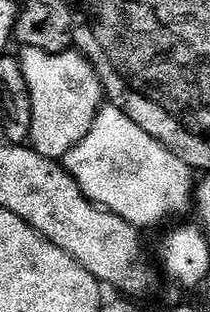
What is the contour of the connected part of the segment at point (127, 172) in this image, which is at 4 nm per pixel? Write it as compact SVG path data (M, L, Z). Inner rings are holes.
M109 102L99 108L85 138L63 156L62 165L90 201L109 209L140 230L146 230L146 227L162 224L186 213L192 202L193 169Z

